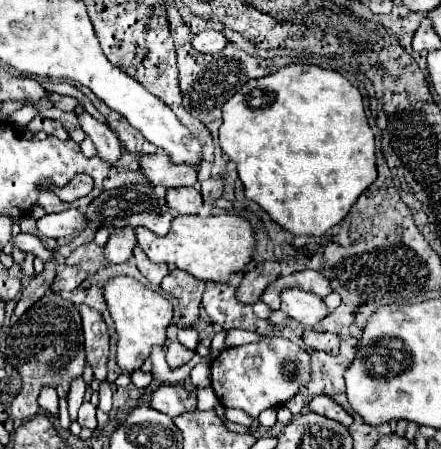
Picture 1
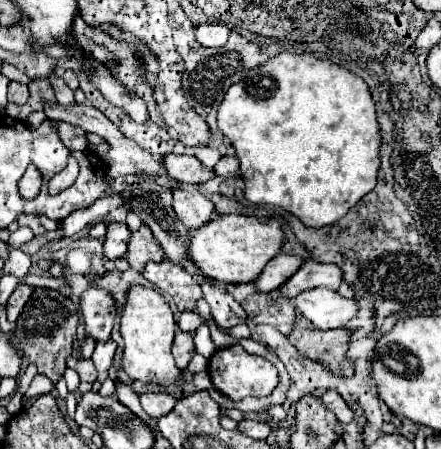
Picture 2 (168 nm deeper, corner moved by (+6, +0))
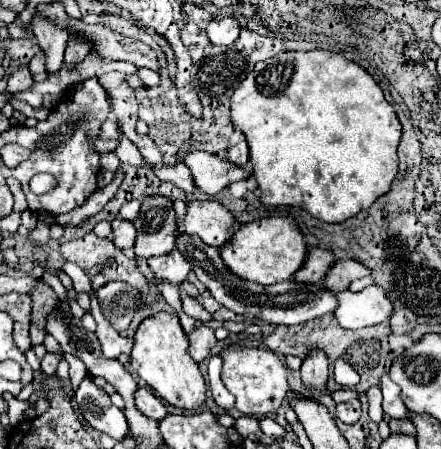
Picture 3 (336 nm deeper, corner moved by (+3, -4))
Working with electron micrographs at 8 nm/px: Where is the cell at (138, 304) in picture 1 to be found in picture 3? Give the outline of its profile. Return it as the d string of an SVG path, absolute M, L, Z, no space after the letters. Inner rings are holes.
M155 313L143 319L135 331L135 345L131 351L131 369L155 391L163 401L181 409L195 409L205 401L205 379L187 355L187 335L177 319L171 313Z

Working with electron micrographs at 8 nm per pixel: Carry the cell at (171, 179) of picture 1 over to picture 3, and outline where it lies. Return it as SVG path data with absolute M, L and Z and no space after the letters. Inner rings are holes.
M191 151L189 155L185 155L183 163L191 169L195 189L209 195L215 195L229 183L241 181L249 175L243 167L221 161L217 155L205 151Z

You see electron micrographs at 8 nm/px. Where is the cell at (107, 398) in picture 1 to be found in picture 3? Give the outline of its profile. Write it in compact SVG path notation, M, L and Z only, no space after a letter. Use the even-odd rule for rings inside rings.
M94 292L88 294L90 297L91 303L91 315L93 315L93 319L97 321L97 331L95 331L95 335L97 335L97 339L99 339L99 343L101 343L101 351L105 353L105 357L109 357L109 359L117 359L123 351L131 351L131 347L133 347L133 341L131 339L127 339L127 337L123 337L123 335L119 335L113 327L111 327L111 323L101 315L101 309L99 309L99 302Z

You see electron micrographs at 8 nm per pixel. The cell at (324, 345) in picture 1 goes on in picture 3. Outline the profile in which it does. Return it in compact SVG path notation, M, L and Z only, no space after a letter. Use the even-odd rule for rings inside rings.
M327 313L323 317L311 319L307 323L301 325L277 325L275 331L263 339L263 343L277 355L295 355L301 361L313 351L319 349L327 355L329 359L329 381L327 381L327 389L335 391L341 389L341 385L337 385L337 381L333 379L333 363L337 359L345 359L347 363L351 363L355 367L355 371L361 375L361 381L357 385L357 391L367 391L373 385L379 385L381 375L385 373L385 361L389 355L389 343L387 343L387 335L391 333L389 323L379 323L379 325L371 325L371 327L363 327L363 329L355 329L355 331L347 331L337 327L337 323L333 323L333 315Z

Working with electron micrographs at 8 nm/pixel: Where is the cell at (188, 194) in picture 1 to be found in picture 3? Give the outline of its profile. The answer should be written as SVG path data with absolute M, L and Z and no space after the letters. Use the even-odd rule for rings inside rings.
M189 201L185 213L185 233L197 235L207 245L221 247L235 231L233 215L217 201Z

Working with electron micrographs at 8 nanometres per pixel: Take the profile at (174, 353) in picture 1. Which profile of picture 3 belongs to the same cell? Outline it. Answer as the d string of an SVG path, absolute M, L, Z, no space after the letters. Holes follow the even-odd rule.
M197 325L197 327L189 333L189 355L191 355L197 363L201 363L201 361L209 355L209 351L213 349L215 343L217 343L217 339L215 339L213 329L207 327L207 325Z

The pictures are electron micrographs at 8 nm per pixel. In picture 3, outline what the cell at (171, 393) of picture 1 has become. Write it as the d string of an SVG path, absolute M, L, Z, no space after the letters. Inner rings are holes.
M139 387L139 389L137 389L135 405L137 405L137 409L139 409L143 415L147 415L147 417L151 417L151 419L157 419L157 421L161 421L161 419L167 415L167 407L165 407L165 405L161 403L161 399L157 399L157 397L153 395L153 391L147 389L147 387Z

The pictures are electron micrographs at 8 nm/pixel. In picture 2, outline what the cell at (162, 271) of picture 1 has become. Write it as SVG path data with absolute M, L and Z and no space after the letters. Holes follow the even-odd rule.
M142 225L138 231L132 231L126 257L128 257L128 263L136 271L142 271L148 261L160 263L164 259L164 251L162 251L162 247L158 247L152 231L146 225Z

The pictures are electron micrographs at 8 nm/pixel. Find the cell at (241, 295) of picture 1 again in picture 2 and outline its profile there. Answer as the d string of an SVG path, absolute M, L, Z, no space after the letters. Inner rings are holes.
M282 253L280 259L272 259L258 277L258 281L254 281L258 291L268 293L272 289L282 287L282 283L286 283L286 279L290 279L290 275L294 275L294 271L298 271L302 263L304 259L294 253Z

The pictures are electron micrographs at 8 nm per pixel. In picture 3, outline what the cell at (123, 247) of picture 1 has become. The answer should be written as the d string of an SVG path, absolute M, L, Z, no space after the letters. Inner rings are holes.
M115 217L111 221L111 227L113 227L113 243L115 243L115 247L121 249L121 251L133 249L135 237L137 237L133 223L129 223L129 221L121 219L121 217Z

